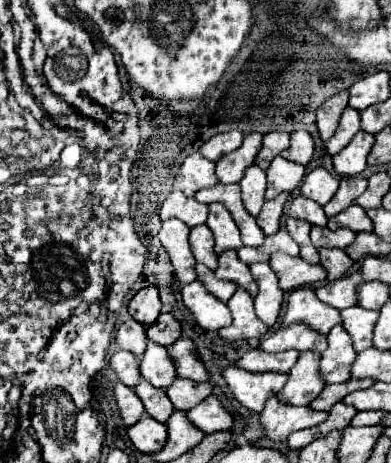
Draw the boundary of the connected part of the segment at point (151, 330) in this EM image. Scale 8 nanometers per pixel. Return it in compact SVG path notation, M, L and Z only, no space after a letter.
M162 312L154 324L150 324L146 328L146 336L148 340L160 344L160 346L170 346L180 338L180 324L174 320L172 314Z

